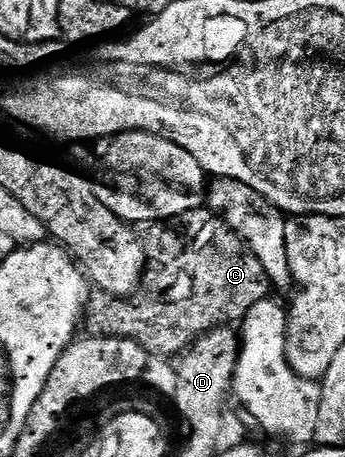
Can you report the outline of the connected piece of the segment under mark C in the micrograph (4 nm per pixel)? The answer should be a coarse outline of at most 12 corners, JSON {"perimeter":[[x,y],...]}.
{"perimeter":[[226,221],[205,225],[161,309],[90,296],[88,336],[176,358],[244,321],[269,276]]}

